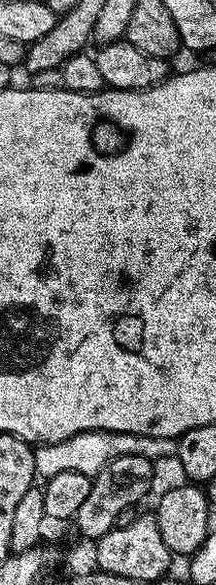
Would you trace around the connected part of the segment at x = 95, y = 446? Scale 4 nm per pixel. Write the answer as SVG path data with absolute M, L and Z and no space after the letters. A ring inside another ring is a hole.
M93 430L92 432L80 432L68 440L60 440L56 444L39 445L34 451L34 472L42 480L56 476L56 472L84 472L93 476L99 474L109 462L120 456L144 456L151 460L159 460L158 458L173 459L175 454L176 442L173 438Z

